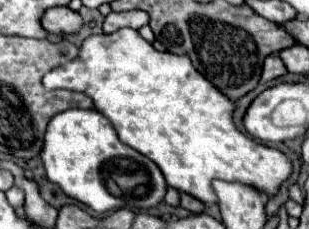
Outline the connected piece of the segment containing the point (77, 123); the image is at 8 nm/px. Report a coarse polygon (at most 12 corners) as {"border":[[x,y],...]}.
{"border":[[91,109],[49,121],[51,183],[97,213],[153,209],[159,167]]}

